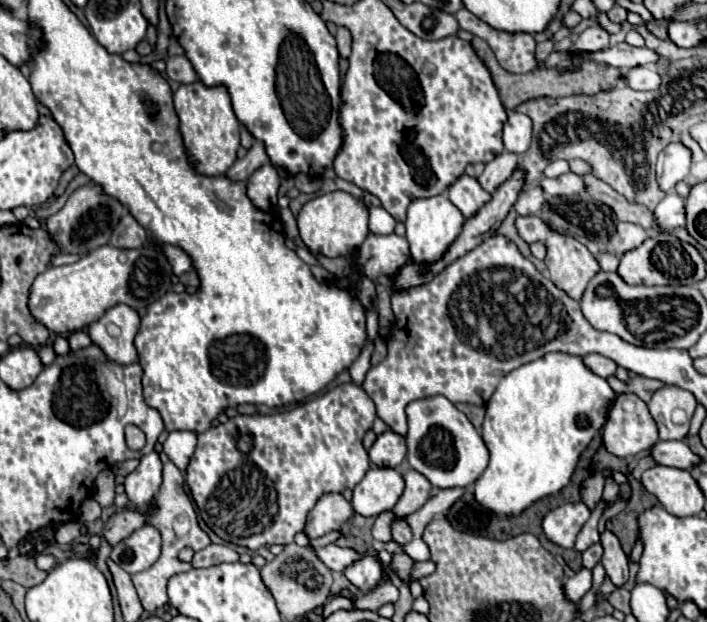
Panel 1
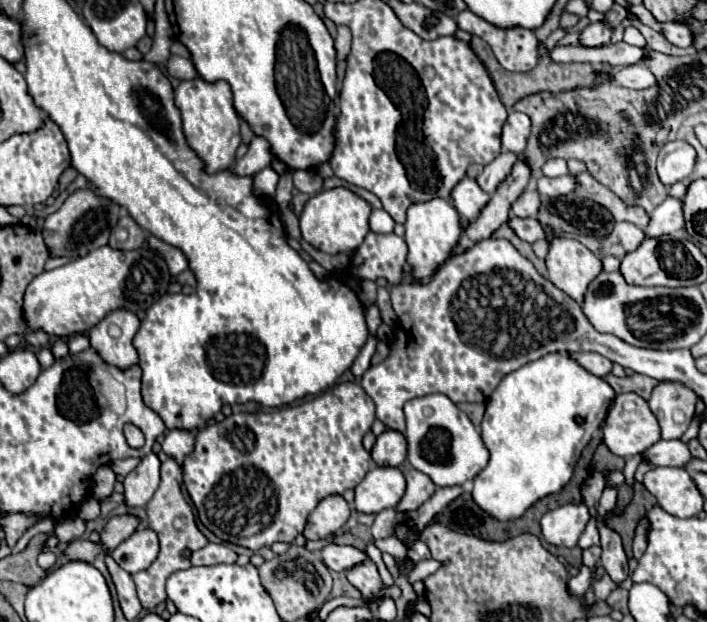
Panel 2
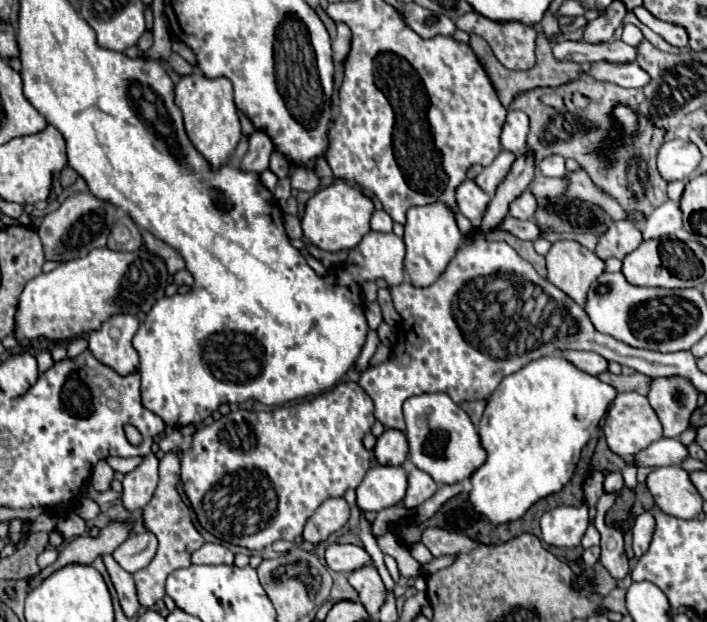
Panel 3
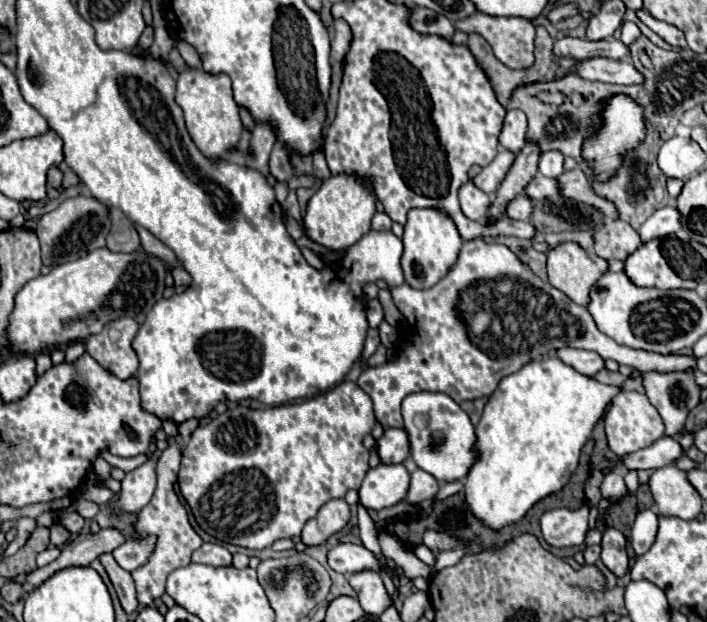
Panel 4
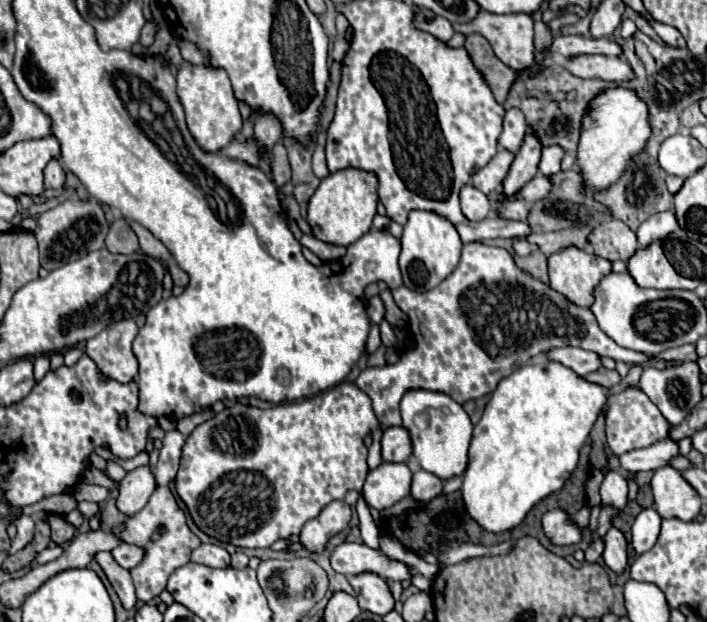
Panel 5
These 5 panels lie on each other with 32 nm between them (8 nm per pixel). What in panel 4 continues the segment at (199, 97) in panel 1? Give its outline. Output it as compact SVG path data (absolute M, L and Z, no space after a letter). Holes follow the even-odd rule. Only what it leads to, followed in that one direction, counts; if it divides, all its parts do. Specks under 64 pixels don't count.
M186 68L178 74L178 86L176 86L176 102L184 110L186 128L194 140L194 144L200 148L200 152L208 158L220 158L232 148L242 132L242 122L238 114L238 104L232 96L232 84L230 78L220 74L210 74L204 68Z

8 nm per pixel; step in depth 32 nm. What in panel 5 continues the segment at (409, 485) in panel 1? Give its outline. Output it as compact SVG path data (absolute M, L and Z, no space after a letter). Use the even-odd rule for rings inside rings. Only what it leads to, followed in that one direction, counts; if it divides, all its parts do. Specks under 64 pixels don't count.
M416 472L414 480L412 480L412 498L420 500L420 502L428 502L432 498L436 498L442 492L442 480L438 476L432 476L432 472Z

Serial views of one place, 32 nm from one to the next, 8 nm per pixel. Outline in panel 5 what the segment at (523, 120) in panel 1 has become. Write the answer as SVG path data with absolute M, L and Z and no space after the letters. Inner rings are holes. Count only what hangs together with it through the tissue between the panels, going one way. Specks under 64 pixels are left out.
M510 108L506 110L506 116L504 116L504 130L498 138L498 144L504 148L504 150L510 150L510 152L518 152L520 146L522 146L522 138L526 134L526 128L528 128L528 122L526 122L526 116L518 110L518 108Z

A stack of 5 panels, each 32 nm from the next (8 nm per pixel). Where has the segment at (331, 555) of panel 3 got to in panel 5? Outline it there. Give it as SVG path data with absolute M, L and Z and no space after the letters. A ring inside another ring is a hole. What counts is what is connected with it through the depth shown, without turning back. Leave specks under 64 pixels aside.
M344 542L332 554L332 568L344 576L374 572L388 582L404 582L412 578L408 564L386 556L382 550L372 550L366 544Z

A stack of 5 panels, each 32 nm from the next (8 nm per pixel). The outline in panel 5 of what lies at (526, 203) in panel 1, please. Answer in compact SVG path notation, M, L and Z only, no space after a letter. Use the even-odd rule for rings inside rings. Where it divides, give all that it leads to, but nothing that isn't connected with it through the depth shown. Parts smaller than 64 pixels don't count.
M514 200L514 202L506 202L498 208L496 212L500 218L504 220L526 220L528 216L528 206L522 200Z

